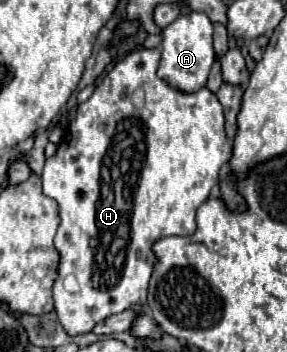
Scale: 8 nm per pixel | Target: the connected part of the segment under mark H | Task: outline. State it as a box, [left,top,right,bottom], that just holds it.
[41,48,231,336]

